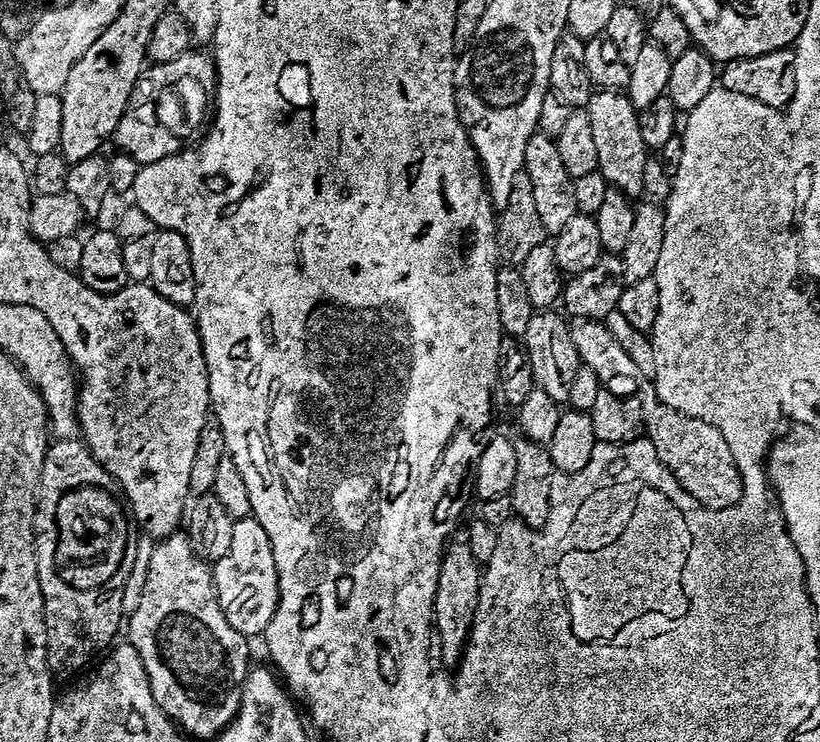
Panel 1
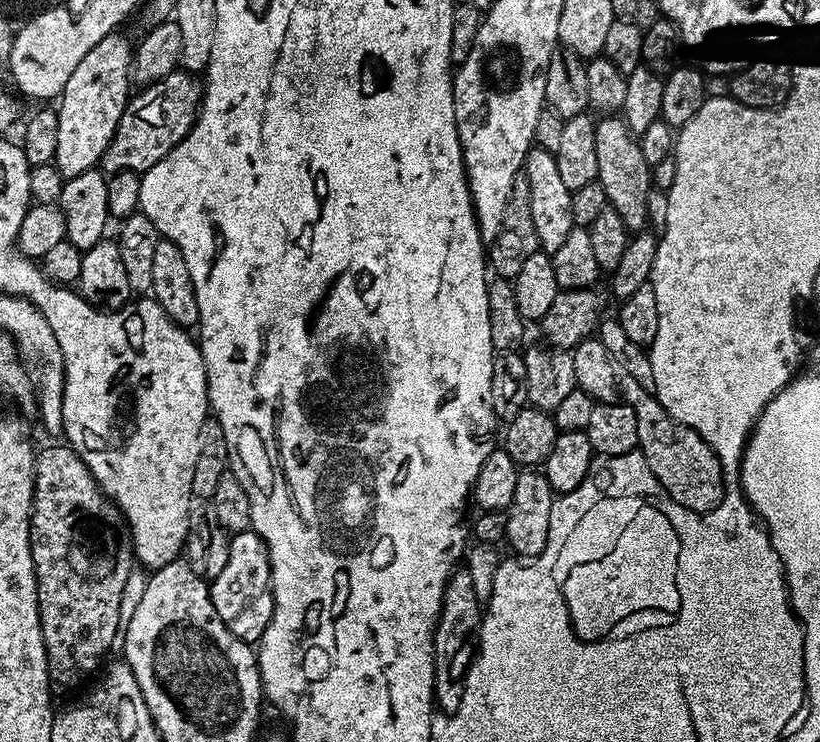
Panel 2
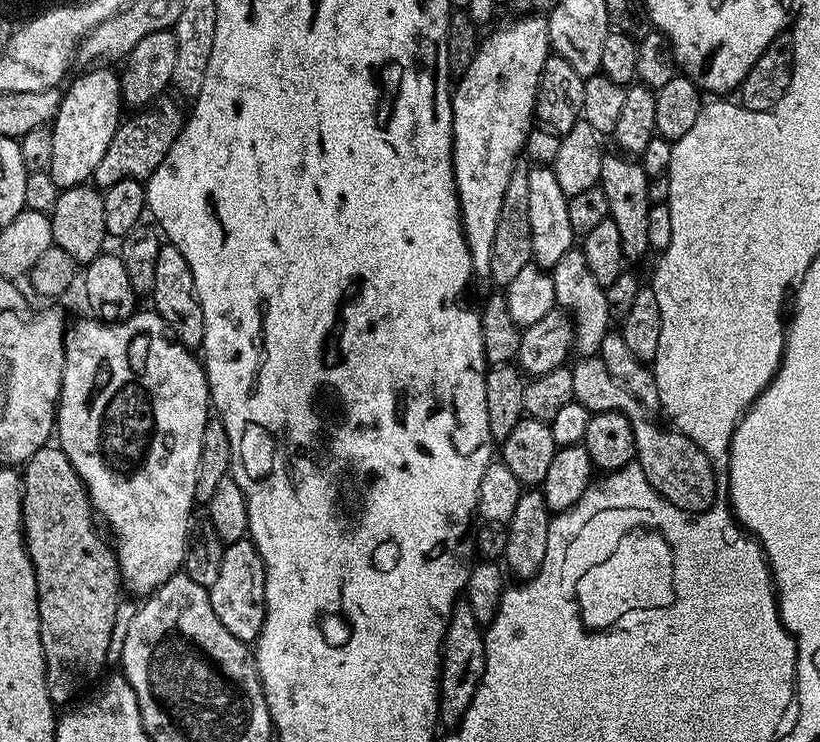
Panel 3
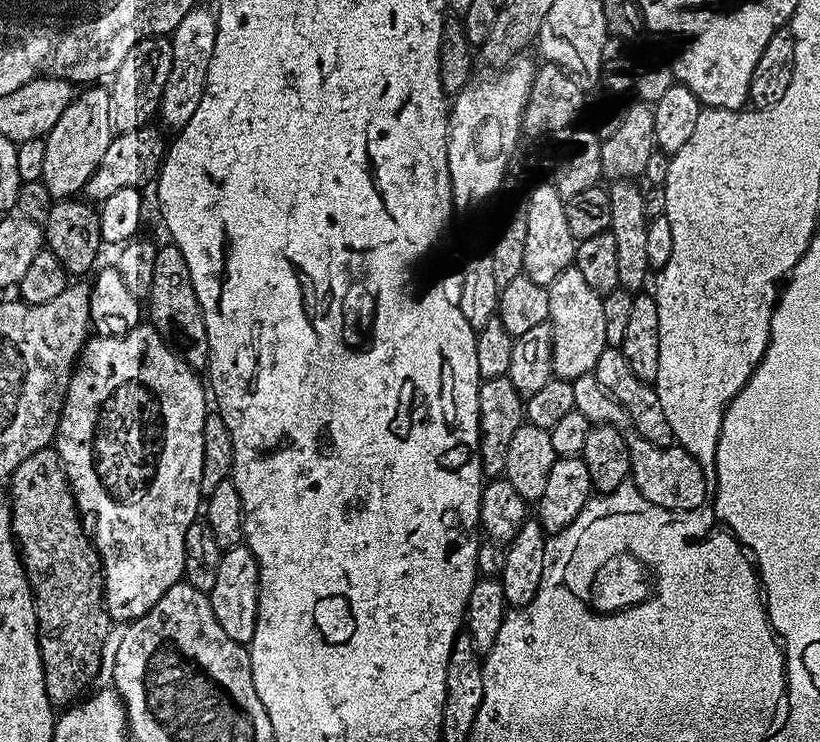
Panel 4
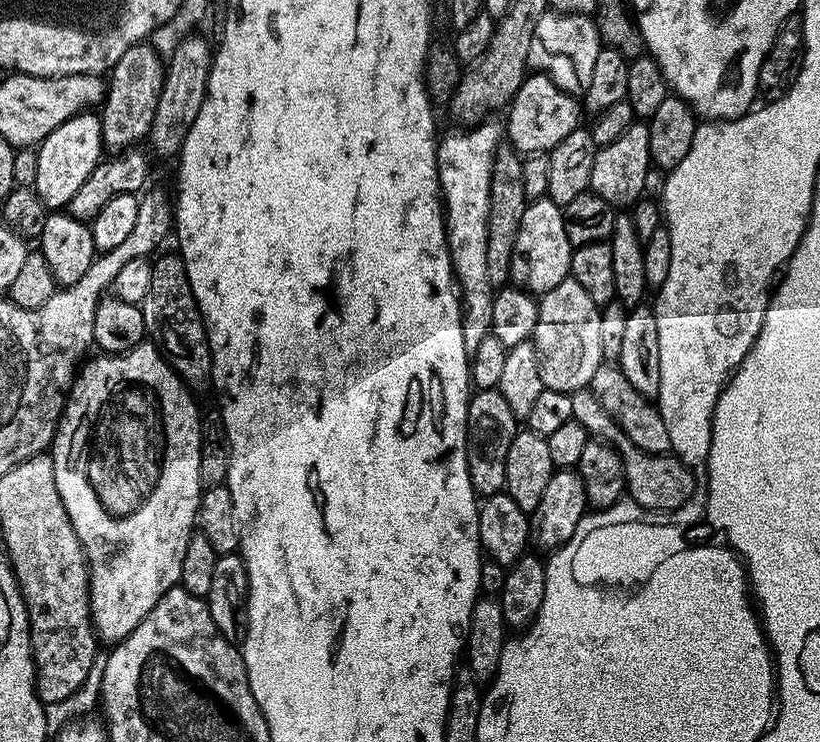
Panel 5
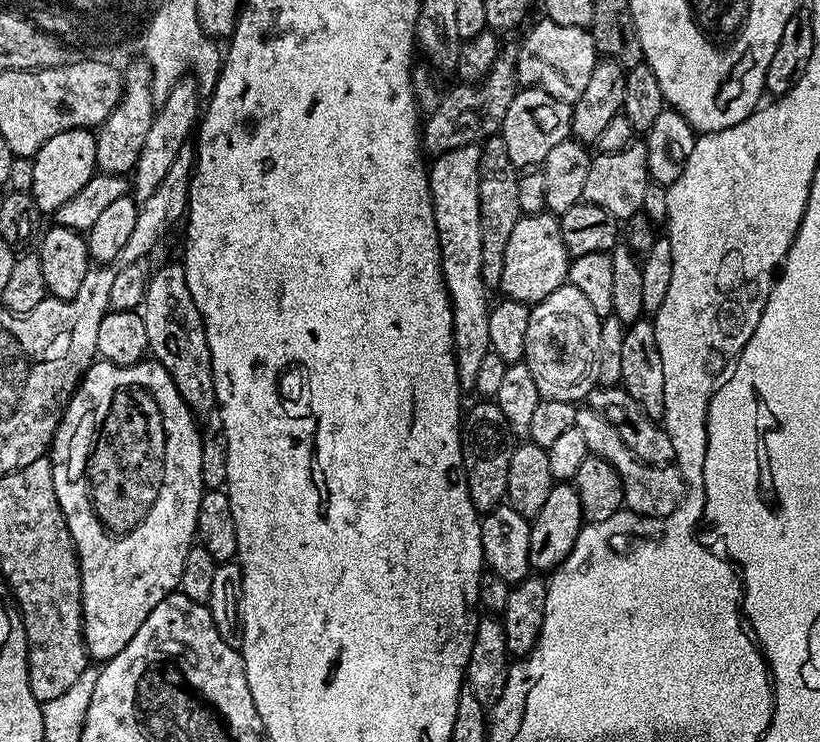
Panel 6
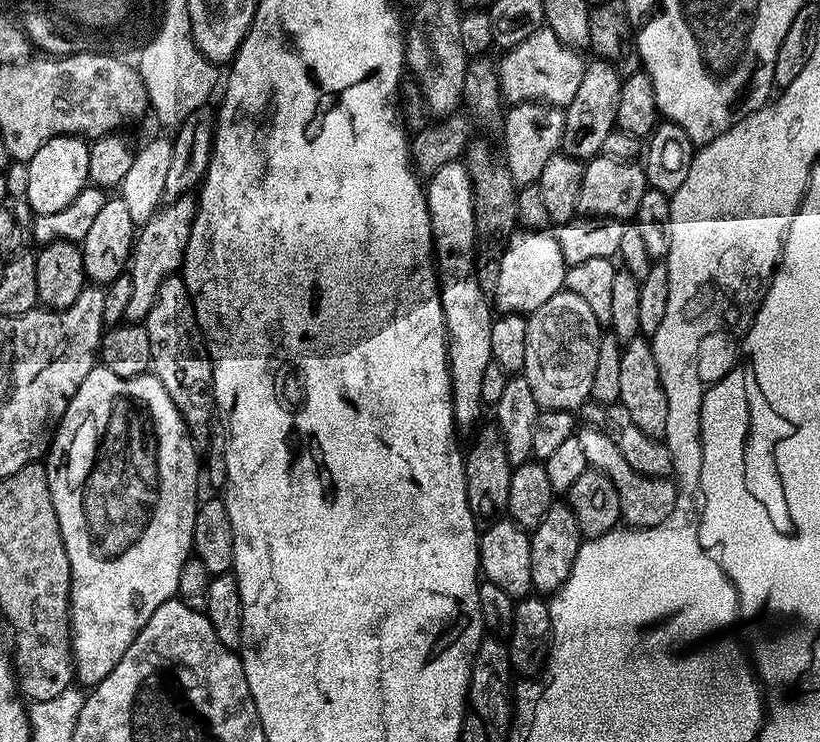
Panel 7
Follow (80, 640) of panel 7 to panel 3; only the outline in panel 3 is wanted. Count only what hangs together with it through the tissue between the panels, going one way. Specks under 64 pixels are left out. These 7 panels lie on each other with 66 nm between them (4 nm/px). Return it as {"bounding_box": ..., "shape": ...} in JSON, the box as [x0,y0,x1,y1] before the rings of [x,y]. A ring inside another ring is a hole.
{"bounding_box":[55,310,210,598],"shape":[[[137,310],[130,318],[119,320],[116,324],[106,324],[102,320],[89,318],[80,320],[69,327],[64,333],[64,369],[62,370],[62,386],[60,387],[60,403],[56,409],[55,435],[58,437],[58,447],[64,451],[66,458],[74,466],[74,470],[82,478],[88,496],[92,499],[92,507],[108,523],[110,531],[116,535],[114,547],[116,561],[120,567],[120,579],[123,587],[133,592],[136,598],[147,598],[161,588],[170,577],[181,571],[184,554],[190,543],[190,525],[192,508],[196,504],[194,482],[198,478],[198,458],[202,454],[202,430],[206,430],[206,422],[210,418],[210,397],[208,395],[208,378],[204,374],[203,363],[196,360],[191,351],[183,344],[170,338],[170,333],[164,320],[155,310]]]}

